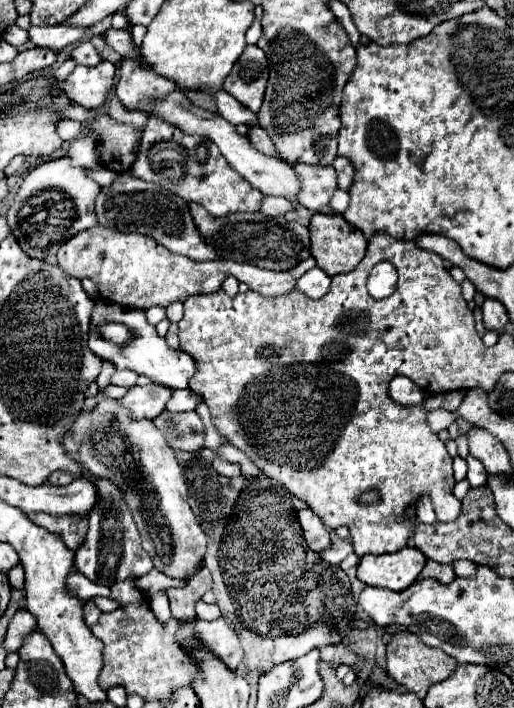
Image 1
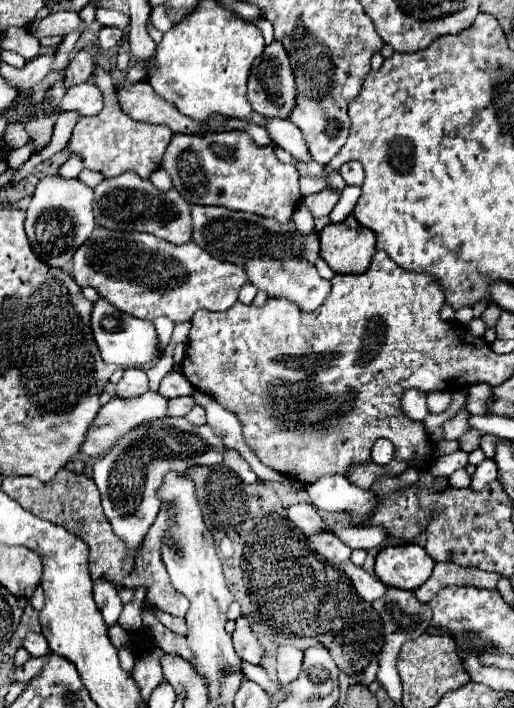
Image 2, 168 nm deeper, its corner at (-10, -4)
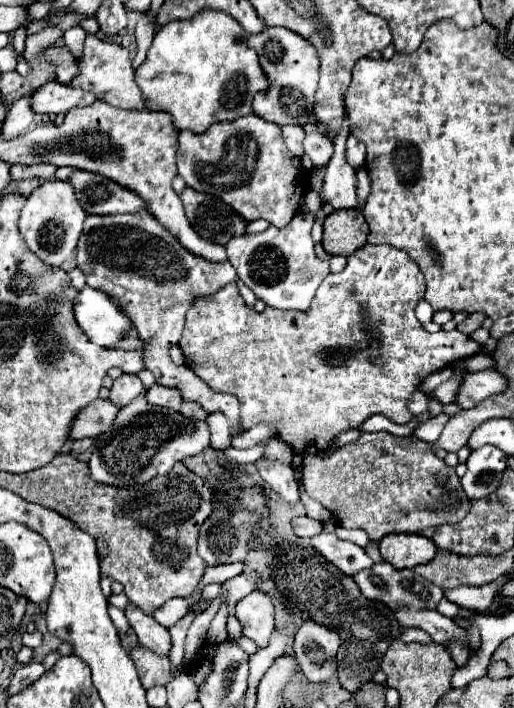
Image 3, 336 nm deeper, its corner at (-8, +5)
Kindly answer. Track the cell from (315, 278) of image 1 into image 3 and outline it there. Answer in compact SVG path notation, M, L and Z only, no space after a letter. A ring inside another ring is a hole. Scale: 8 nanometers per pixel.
M300 209L288 227L268 227L262 233L234 237L228 241L226 253L234 269L238 271L238 279L244 281L258 299L262 299L268 307L276 309L310 309L316 289L330 273L330 263L322 261L314 253L312 241L312 225L316 217L308 209Z

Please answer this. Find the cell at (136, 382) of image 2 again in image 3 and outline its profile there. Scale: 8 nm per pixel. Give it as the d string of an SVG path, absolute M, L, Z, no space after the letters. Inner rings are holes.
M120 375L118 379L114 379L114 385L110 387L110 401L114 405L128 405L130 401L134 401L140 393L144 391L142 381L138 379L138 375Z

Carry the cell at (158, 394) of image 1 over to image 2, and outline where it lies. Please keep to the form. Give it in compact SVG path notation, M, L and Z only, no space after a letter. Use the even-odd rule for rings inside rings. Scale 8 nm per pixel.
M148 390L140 398L128 398L128 400L114 396L110 402L106 402L100 408L98 416L94 418L92 426L88 428L88 434L86 434L86 440L80 446L80 452L86 454L86 456L104 456L108 452L108 448L114 444L116 438L124 436L128 430L134 430L136 426L144 426L148 422L156 422L160 418L166 418L168 416L166 410L168 410L168 398L164 398L158 392Z

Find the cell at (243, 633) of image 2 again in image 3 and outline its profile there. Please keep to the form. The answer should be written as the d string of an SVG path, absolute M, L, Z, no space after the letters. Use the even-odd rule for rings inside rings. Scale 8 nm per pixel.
M254 591L236 603L236 619L242 623L244 635L266 647L274 631L274 601L264 591Z

